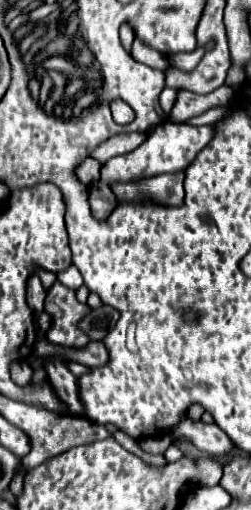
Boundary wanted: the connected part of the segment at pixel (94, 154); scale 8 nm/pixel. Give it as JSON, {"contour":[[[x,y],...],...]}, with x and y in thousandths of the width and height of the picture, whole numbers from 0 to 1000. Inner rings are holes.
{"contour":[[[534,259],[454,265],[454,269],[422,273],[414,280],[398,280],[390,288],[375,288],[375,292],[351,300],[351,308],[382,312],[398,324],[422,324],[430,312],[446,312],[446,308],[462,308],[462,304],[502,304],[502,300],[550,292],[586,273],[586,265],[570,263],[578,261]]]}

